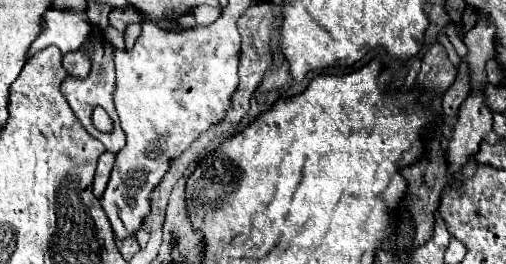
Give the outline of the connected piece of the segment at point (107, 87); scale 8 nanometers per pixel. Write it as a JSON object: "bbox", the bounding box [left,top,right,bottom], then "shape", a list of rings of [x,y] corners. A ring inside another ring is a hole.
{"bbox":[60,31,126,151],"shape":[[[90,31],[88,39],[82,43],[80,51],[84,51],[84,53],[90,57],[92,69],[90,69],[88,77],[84,77],[84,79],[82,79],[82,77],[72,77],[72,75],[68,75],[68,77],[62,81],[60,91],[62,91],[62,95],[66,97],[68,105],[72,107],[76,119],[82,123],[82,127],[84,127],[92,137],[96,137],[98,141],[102,141],[106,149],[114,149],[114,151],[116,151],[116,149],[122,149],[124,143],[126,143],[126,135],[124,135],[124,131],[122,131],[122,127],[120,127],[120,119],[118,119],[116,109],[114,109],[114,93],[116,93],[116,83],[114,83],[114,81],[116,81],[116,77],[114,77],[114,45],[112,45],[106,37],[102,37],[102,33]],[[98,105],[104,107],[106,113],[108,113],[108,115],[112,117],[112,121],[114,121],[114,131],[112,131],[110,135],[96,131],[94,125],[92,125],[90,115],[92,115],[92,109],[98,107]]]}

